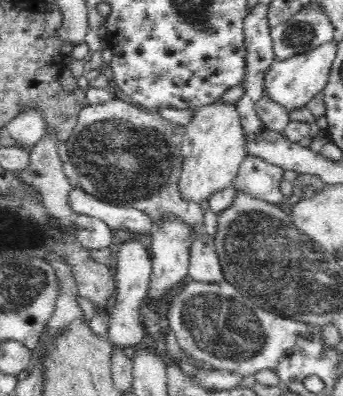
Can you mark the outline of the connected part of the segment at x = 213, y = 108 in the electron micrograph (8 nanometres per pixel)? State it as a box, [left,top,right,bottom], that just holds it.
[177,102,247,204]

